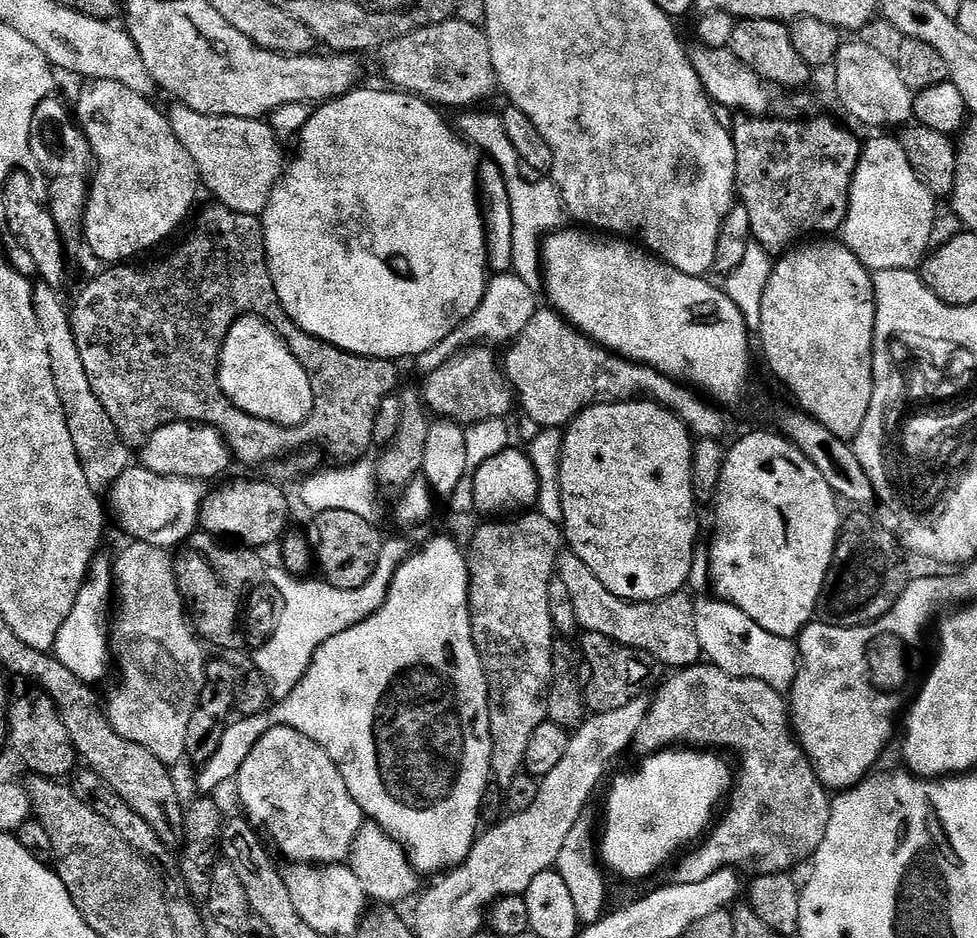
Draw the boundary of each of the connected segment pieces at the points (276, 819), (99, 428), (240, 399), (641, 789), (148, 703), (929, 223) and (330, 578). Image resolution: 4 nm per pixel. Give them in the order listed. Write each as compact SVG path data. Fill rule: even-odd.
M273 726L269 732L262 734L250 754L246 754L246 762L242 762L234 787L240 795L240 804L244 807L243 815L252 827L263 833L267 839L269 836L276 843L275 851L280 851L285 856L285 861L293 864L344 864L351 857L352 843L358 830L366 823L364 812L358 802L354 802L330 754L326 754L326 750L322 750L318 742L306 738L306 734L293 728Z
M43 282L32 289L34 314L38 314L38 327L42 329L42 338L46 338L46 350L50 354L50 370L54 374L54 386L58 390L58 398L64 407L66 422L70 430L70 438L74 442L74 450L80 463L84 465L84 473L88 483L93 486L111 485L133 463L134 456L119 430L114 426L110 414L106 414L106 406L98 402L98 394L94 394L94 386L90 386L90 378L86 378L86 370L82 367L82 354L78 354L78 342L74 342L74 330L69 305L64 305L61 293Z
M241 316L227 332L223 346L220 349L220 360L217 364L217 376L220 389L230 398L233 407L269 421L284 430L296 430L303 427L311 419L313 410L313 386L306 374L305 368L292 354L289 347L272 325L265 323L258 316Z
M673 746L663 752L645 755L637 772L618 777L608 788L608 801L604 804L604 833L598 836L598 856L603 867L624 880L648 880L659 868L666 867L672 859L675 861L685 850L703 841L717 819L718 809L734 787L733 765L731 768L723 758L712 750Z
M132 542L129 545L129 548L117 560L114 560L114 596L118 604L120 600L120 609L117 612L115 609L114 612L114 623L110 628L110 647L114 657L115 671L116 668L120 671L120 685L113 690L112 697L106 700L106 715L110 726L118 734L122 734L122 738L126 738L130 742L138 742L138 746L146 746L146 750L150 750L154 754L154 758L158 758L169 766L175 766L179 760L185 759L186 730L190 730L190 718L194 714L195 706L199 702L203 690L206 665L205 645L198 639L197 633L186 615L186 605L184 599L180 597L180 587L176 585L176 566L173 557L165 549L155 548L149 544Z
M880 136L863 145L852 179L842 240L873 273L919 269L930 252L937 197L918 178L899 139ZM844 236L844 237L843 237Z
M326 510L325 512L315 513L312 524L312 532L310 531L310 543L314 553L314 564L318 569L319 575L332 588L338 590L358 590L362 586L366 586L366 582L370 578L370 574L374 574L374 566L378 562L378 554L382 543L382 535L378 529L372 525L373 521L367 516L359 516L358 514L350 514L350 510Z

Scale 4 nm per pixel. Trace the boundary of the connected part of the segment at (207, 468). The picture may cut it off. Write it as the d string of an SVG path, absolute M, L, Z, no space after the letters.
M170 424L162 426L139 449L138 460L143 468L159 476L186 478L187 480L219 481L224 471L234 464L234 457L228 443L209 424Z

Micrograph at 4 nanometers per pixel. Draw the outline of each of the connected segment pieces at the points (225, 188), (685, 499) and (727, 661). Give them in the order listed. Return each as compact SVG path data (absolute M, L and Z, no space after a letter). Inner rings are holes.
M179 102L173 105L166 112L168 121L195 162L203 187L205 184L219 203L238 214L255 217L263 214L277 180L286 171L286 159L280 149L282 141L276 136L271 123L237 116L207 116Z
M622 400L619 402L601 402L592 405L591 408L585 408L571 424L567 425L566 431L563 433L562 446L564 449L560 452L560 508L564 511L564 520L562 519L562 536L566 541L567 547L575 554L583 564L598 578L598 582L602 582L602 586L606 586L606 590L610 590L610 594L614 594L623 600L630 600L634 604L649 604L651 600L664 600L667 596L675 596L681 591L680 588L692 576L692 559L696 556L696 531L699 530L700 524L696 521L696 510L698 503L692 489L692 451L694 445L694 437L685 424L683 424L676 415L670 410L666 410L662 406L658 406L652 400Z
M719 598L711 599L695 601L701 653L723 672L766 682L766 686L781 694L791 693L798 663L797 645L787 636L775 636L762 630L748 613L738 610L733 604Z

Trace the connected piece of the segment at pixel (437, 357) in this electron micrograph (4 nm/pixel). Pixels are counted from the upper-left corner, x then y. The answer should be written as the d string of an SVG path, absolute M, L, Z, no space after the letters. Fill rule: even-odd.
M512 272L493 275L489 279L488 289L484 292L478 310L474 310L472 319L468 321L466 327L446 334L446 338L442 338L442 342L438 342L438 346L430 346L430 350L426 350L426 354L415 357L414 364L416 364L417 370L421 374L438 370L438 366L442 366L450 358L454 358L466 348L473 347L474 342L491 342L496 345L502 343L503 340L505 342L515 340L522 330L526 330L530 318L534 318L534 314L538 311L536 300L538 300L538 293L530 290Z

